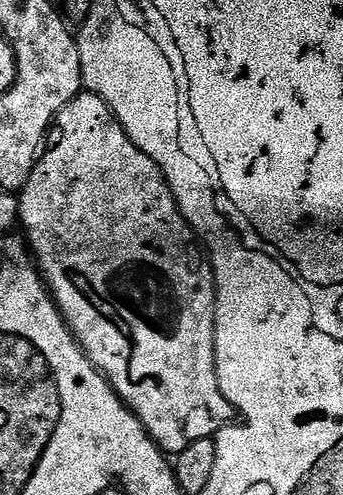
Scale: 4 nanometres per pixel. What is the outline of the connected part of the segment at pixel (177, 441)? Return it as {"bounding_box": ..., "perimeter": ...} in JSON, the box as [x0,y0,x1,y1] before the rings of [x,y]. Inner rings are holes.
{"bounding_box":[19,92,235,456],"perimeter":[[[82,92],[71,100],[58,112],[57,119],[53,121],[51,142],[53,147],[46,149],[38,157],[33,166],[27,184],[19,191],[19,226],[25,229],[25,238],[33,249],[35,265],[53,295],[54,302],[65,317],[69,331],[77,337],[77,343],[83,352],[95,364],[95,368],[104,376],[113,390],[121,397],[121,401],[129,407],[129,411],[141,421],[143,428],[149,433],[153,441],[166,455],[176,456],[187,448],[187,444],[195,444],[195,440],[212,438],[234,421],[235,411],[233,405],[223,396],[217,379],[215,368],[215,304],[217,303],[217,289],[213,279],[213,267],[203,253],[202,247],[195,241],[192,228],[179,212],[175,196],[171,188],[165,183],[165,177],[160,168],[127,136],[127,132],[119,124],[119,120],[111,112],[111,108],[99,96]]]}

